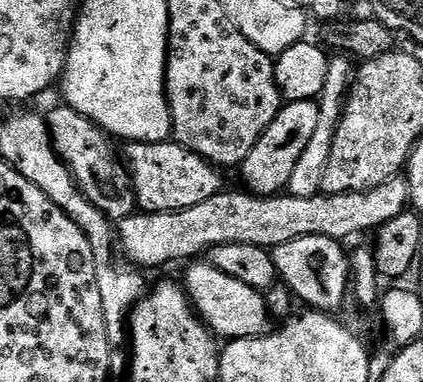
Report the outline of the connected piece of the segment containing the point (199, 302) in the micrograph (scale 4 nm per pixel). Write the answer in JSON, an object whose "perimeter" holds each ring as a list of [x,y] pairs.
{"perimeter":[[[194,261],[189,264],[186,271],[186,283],[184,290],[194,304],[194,310],[198,312],[198,318],[214,332],[219,340],[231,339],[255,339],[257,335],[267,334],[271,330],[272,320],[270,310],[266,304],[263,292],[252,289],[252,285],[244,285],[244,281],[236,281],[236,277],[228,277],[228,273],[220,273],[209,261]]]}

